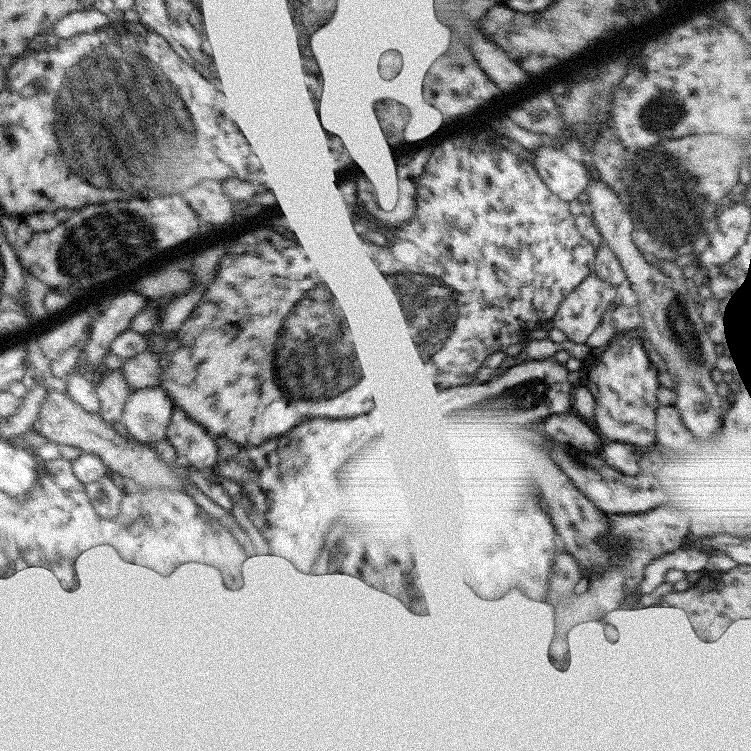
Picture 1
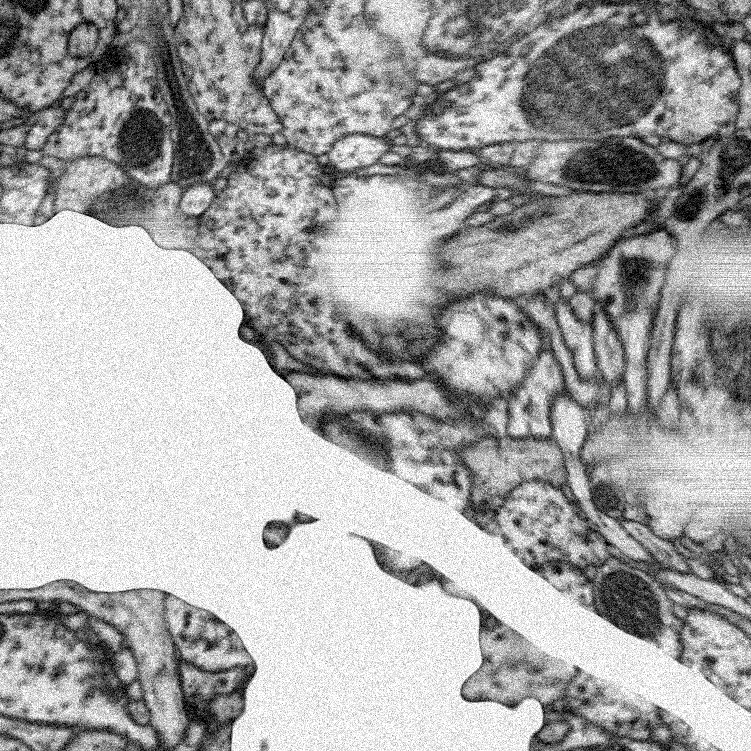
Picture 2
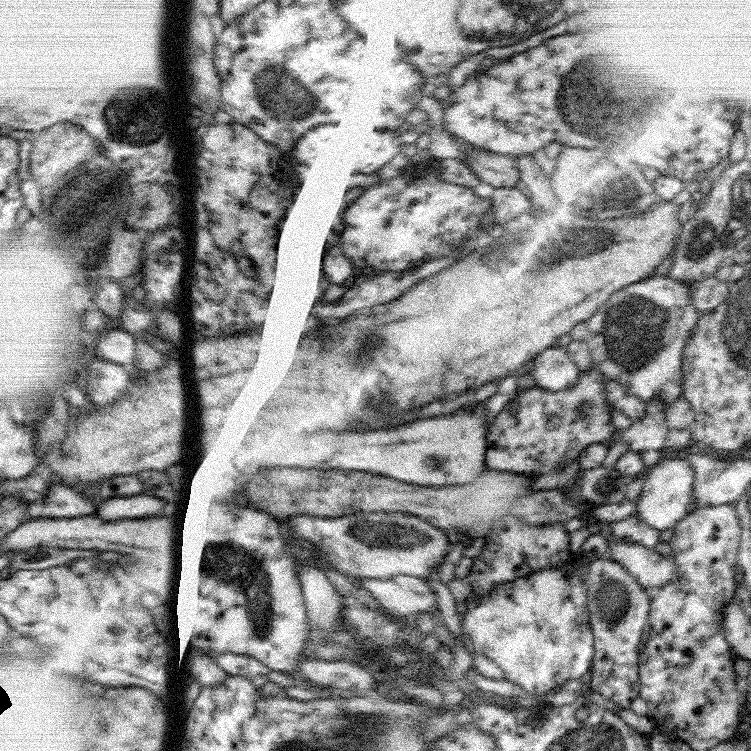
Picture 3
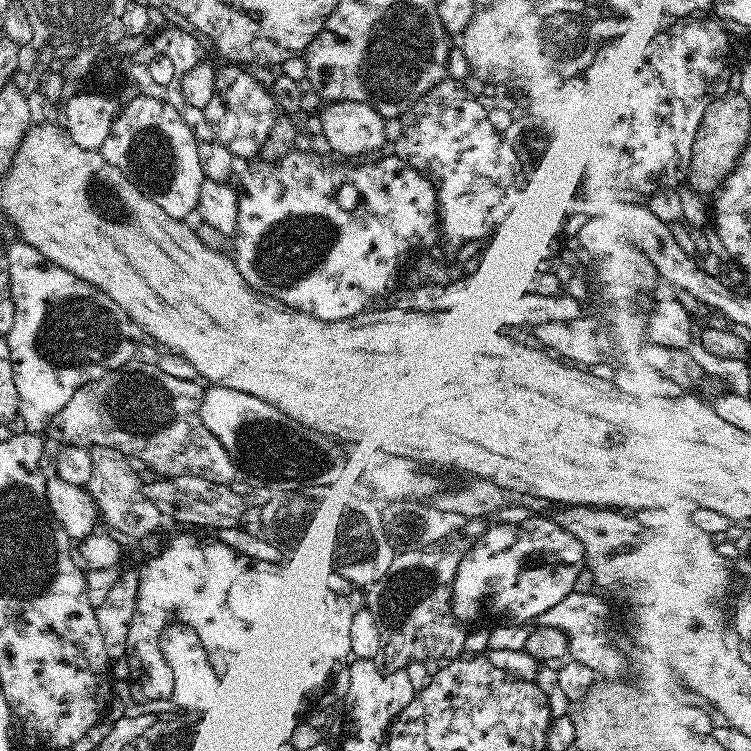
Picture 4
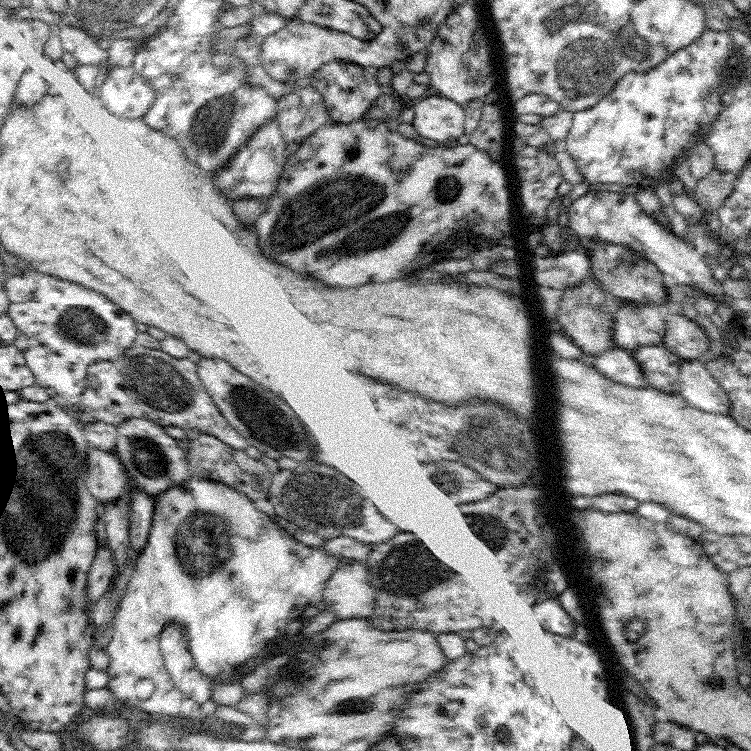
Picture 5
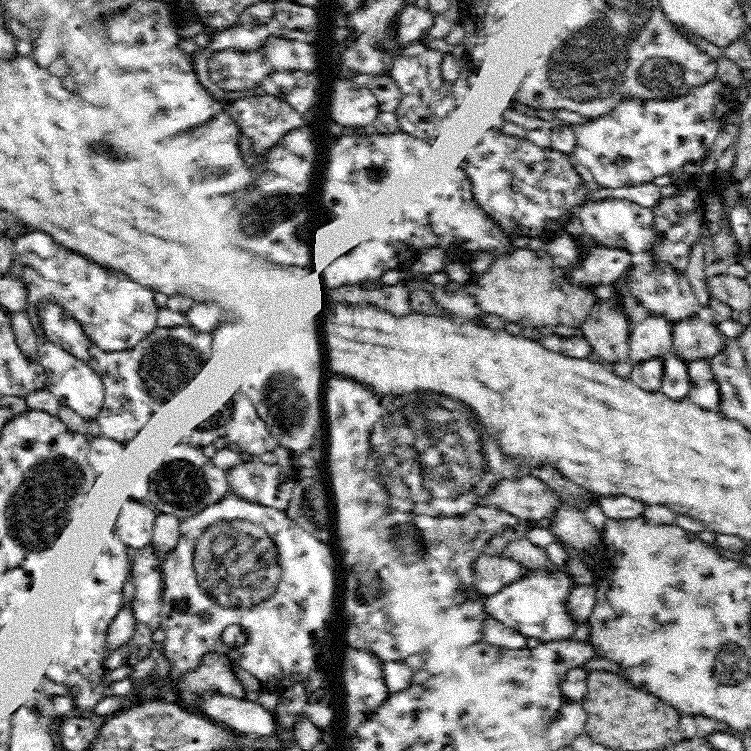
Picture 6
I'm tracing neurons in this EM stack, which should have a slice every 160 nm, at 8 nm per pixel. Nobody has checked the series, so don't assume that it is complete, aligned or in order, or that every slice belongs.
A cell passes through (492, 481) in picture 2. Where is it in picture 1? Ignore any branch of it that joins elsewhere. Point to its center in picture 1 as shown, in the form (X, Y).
(64, 422)

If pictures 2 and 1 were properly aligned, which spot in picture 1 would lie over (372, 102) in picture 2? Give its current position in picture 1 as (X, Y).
(390, 115)

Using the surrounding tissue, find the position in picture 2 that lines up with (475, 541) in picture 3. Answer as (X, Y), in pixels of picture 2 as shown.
(500, 502)

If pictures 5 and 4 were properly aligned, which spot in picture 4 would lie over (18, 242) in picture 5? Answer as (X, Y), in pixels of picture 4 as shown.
(19, 226)

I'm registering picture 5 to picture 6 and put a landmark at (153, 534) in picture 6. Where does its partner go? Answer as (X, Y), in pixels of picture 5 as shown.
(124, 492)

